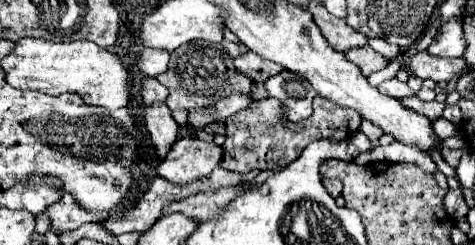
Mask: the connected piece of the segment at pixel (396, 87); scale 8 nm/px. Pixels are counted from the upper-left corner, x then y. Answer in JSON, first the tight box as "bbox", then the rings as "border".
{"bbox":[378,78,414,98],"border":[[[390,78],[390,80],[382,82],[382,84],[378,86],[378,90],[380,90],[382,94],[394,96],[394,98],[406,98],[406,96],[412,96],[412,94],[414,94],[414,92],[410,90],[410,86],[408,86],[406,82],[398,80],[398,78]]]}

